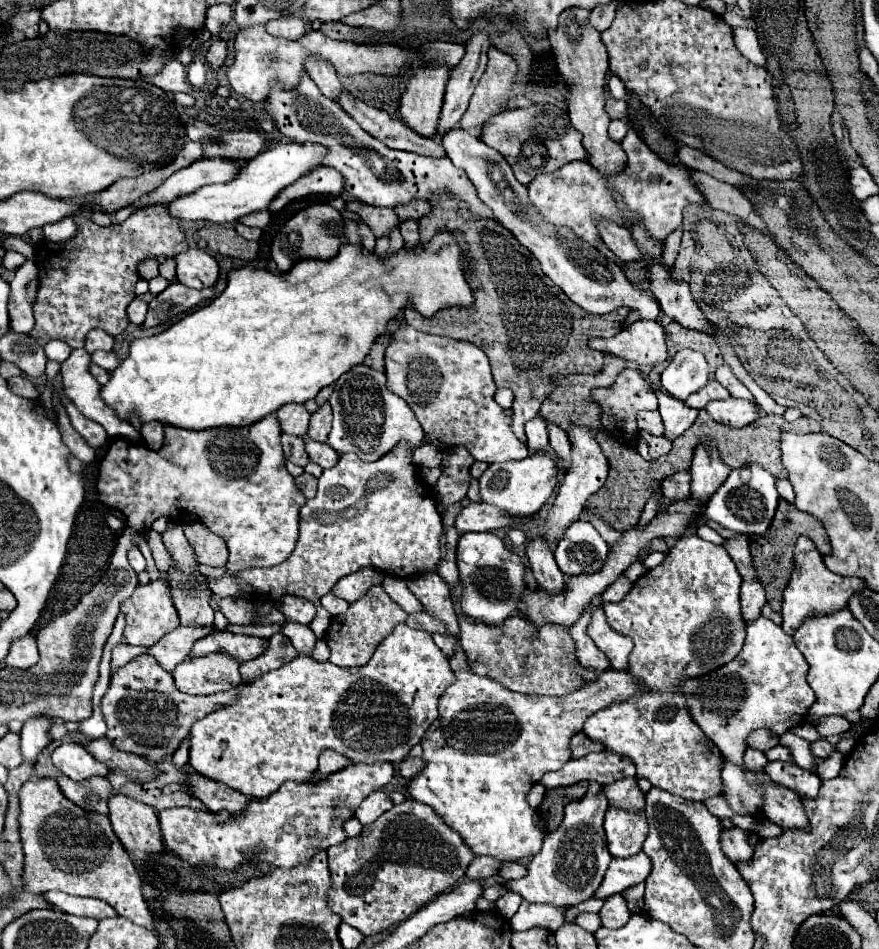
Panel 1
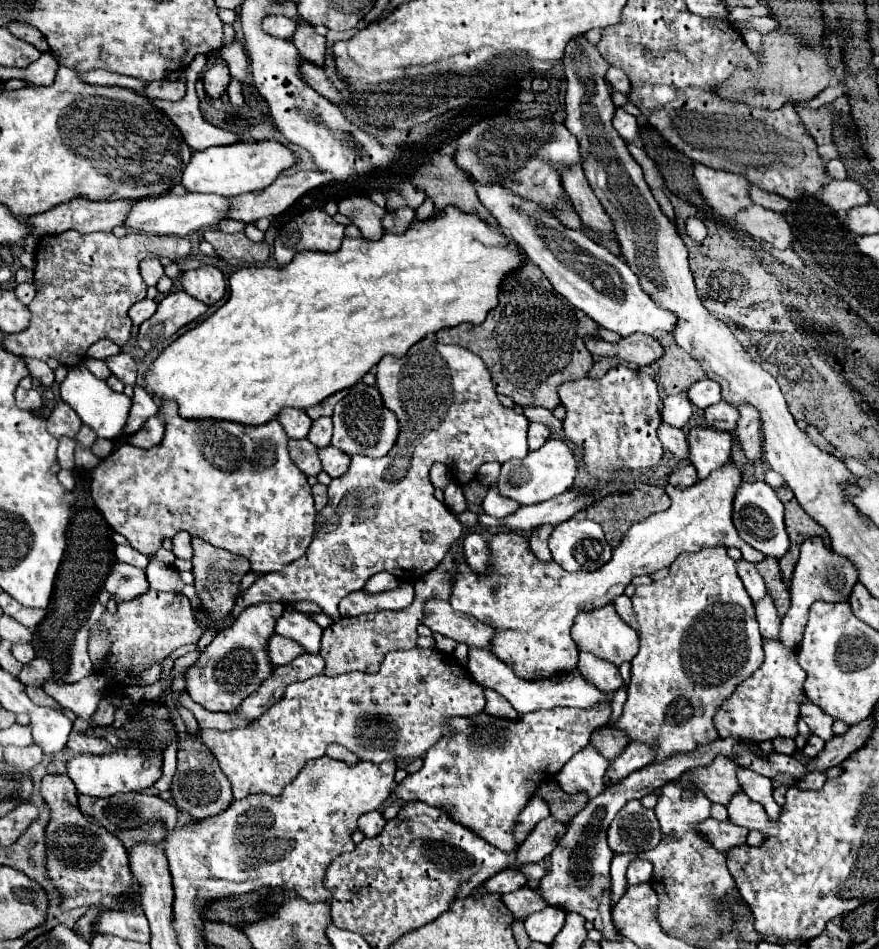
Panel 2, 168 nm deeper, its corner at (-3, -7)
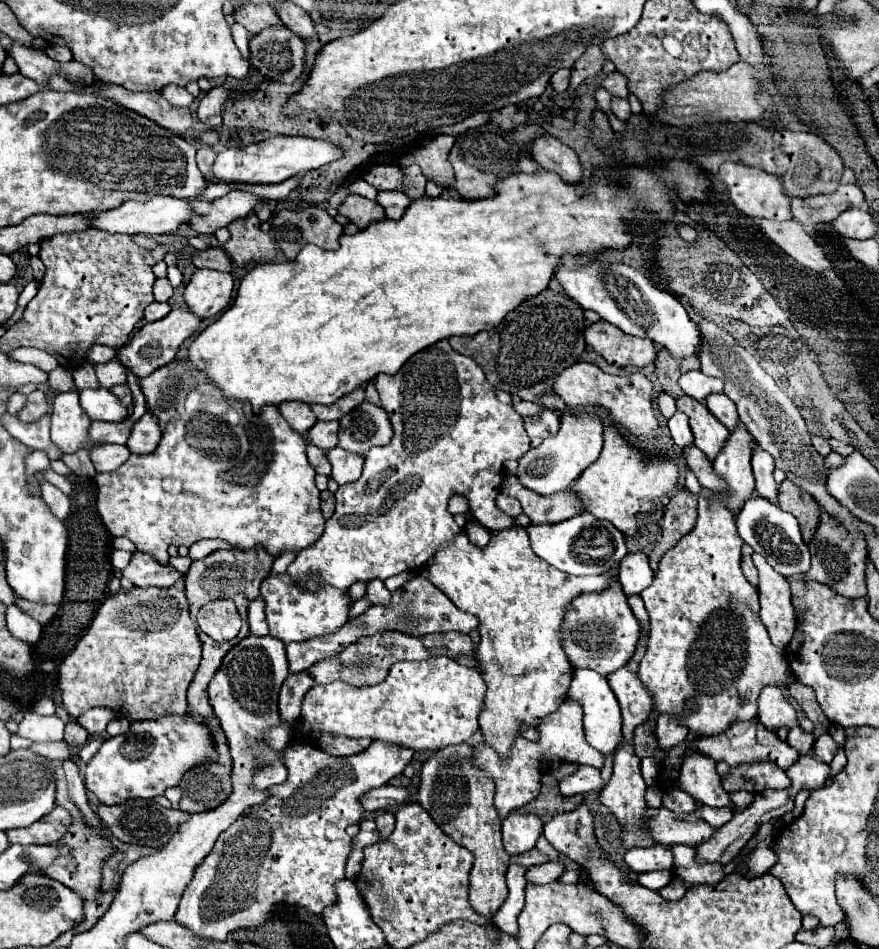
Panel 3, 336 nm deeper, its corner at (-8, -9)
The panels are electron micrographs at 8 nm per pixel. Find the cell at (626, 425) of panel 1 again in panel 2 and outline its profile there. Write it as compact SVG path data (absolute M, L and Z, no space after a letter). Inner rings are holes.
M617 365L601 379L583 377L577 381L565 381L557 391L567 409L567 417L563 419L565 435L571 443L583 449L587 471L599 485L609 483L617 471L653 469L659 465L663 457L663 445L657 437L661 425L661 397L653 377Z

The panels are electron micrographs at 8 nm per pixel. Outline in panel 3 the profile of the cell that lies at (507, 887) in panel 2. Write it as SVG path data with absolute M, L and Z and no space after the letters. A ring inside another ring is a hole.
M542 863L542 865L534 865L526 869L526 881L534 883L534 885L544 885L550 881L556 881L558 875L562 875L562 863Z

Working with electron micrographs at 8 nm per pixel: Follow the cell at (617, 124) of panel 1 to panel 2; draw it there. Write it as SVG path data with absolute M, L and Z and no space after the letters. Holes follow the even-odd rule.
M617 109L613 115L613 127L625 141L633 141L637 135L637 119L623 109Z

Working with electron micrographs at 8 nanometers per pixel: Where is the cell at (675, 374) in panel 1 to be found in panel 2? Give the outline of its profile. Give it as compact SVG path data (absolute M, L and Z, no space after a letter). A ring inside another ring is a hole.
M679 393L679 395L669 395L663 401L663 409L661 409L661 419L663 423L683 429L685 423L689 421L693 413L693 405L687 399L687 393Z

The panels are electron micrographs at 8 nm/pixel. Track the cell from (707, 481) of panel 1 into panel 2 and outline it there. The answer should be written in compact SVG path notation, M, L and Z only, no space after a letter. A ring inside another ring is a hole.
M693 427L687 435L687 441L691 447L689 461L695 465L699 479L705 479L713 469L729 461L733 433L713 427Z

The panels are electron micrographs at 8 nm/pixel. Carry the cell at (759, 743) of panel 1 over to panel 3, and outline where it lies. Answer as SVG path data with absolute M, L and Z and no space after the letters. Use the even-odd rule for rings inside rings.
M794 727L794 731L788 733L788 745L796 749L800 755L806 755L812 749L812 743L814 743L814 735L806 733L802 727Z

